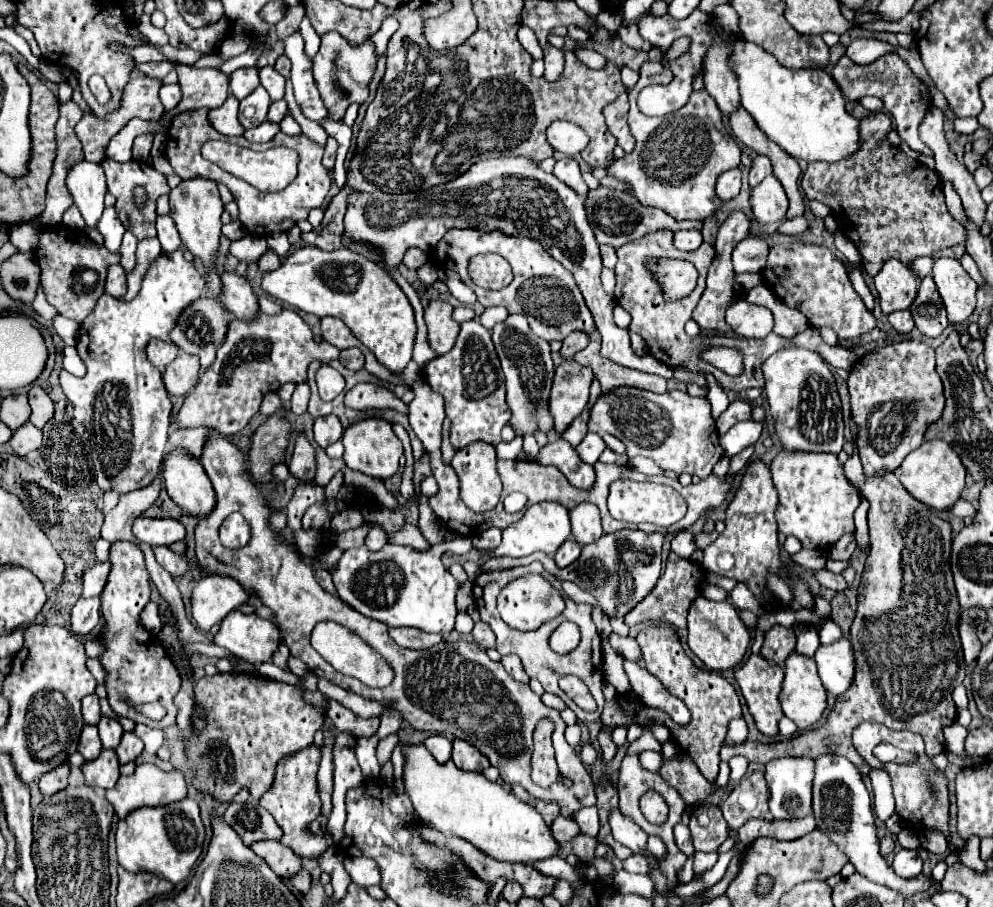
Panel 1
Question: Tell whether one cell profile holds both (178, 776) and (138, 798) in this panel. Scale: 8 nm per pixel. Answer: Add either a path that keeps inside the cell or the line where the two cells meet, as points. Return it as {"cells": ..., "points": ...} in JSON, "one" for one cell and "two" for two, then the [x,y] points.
{"cells":"one","points":[[152,781]]}

